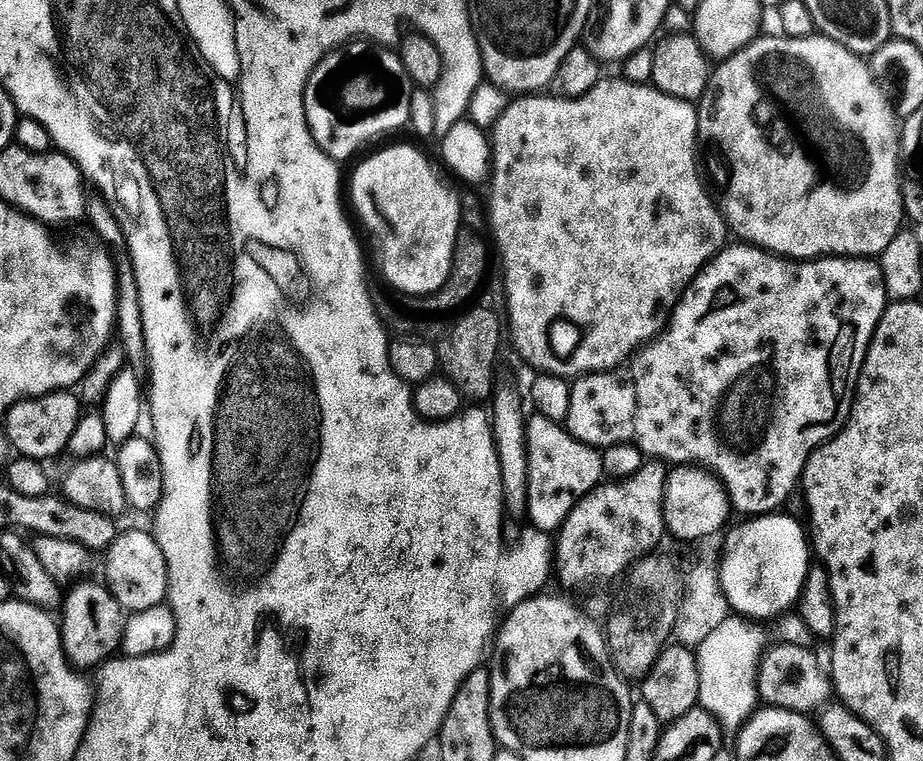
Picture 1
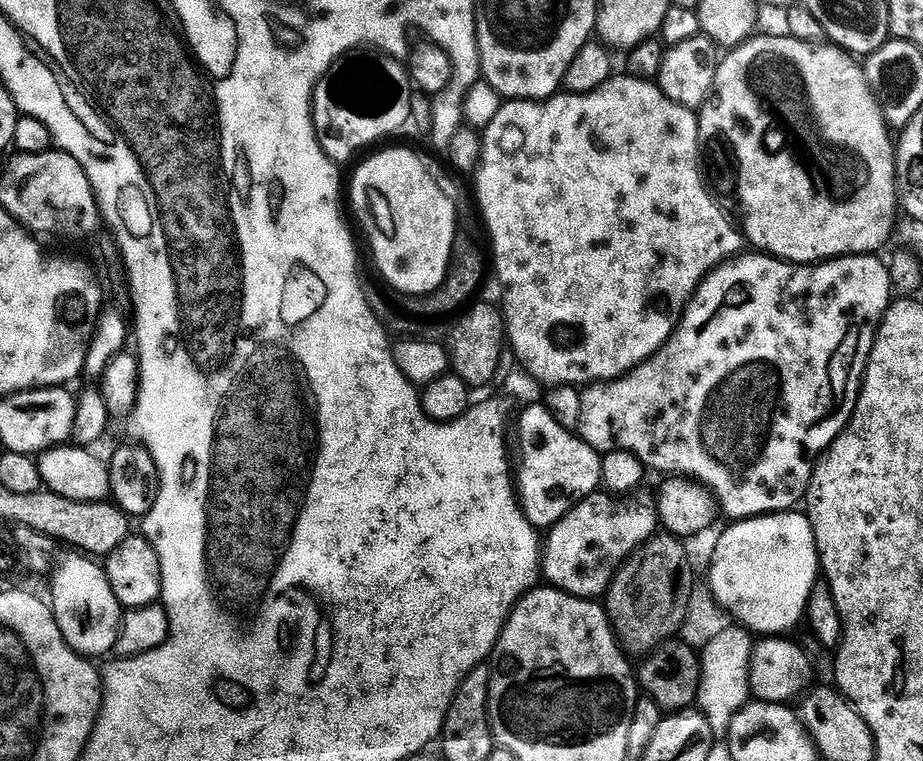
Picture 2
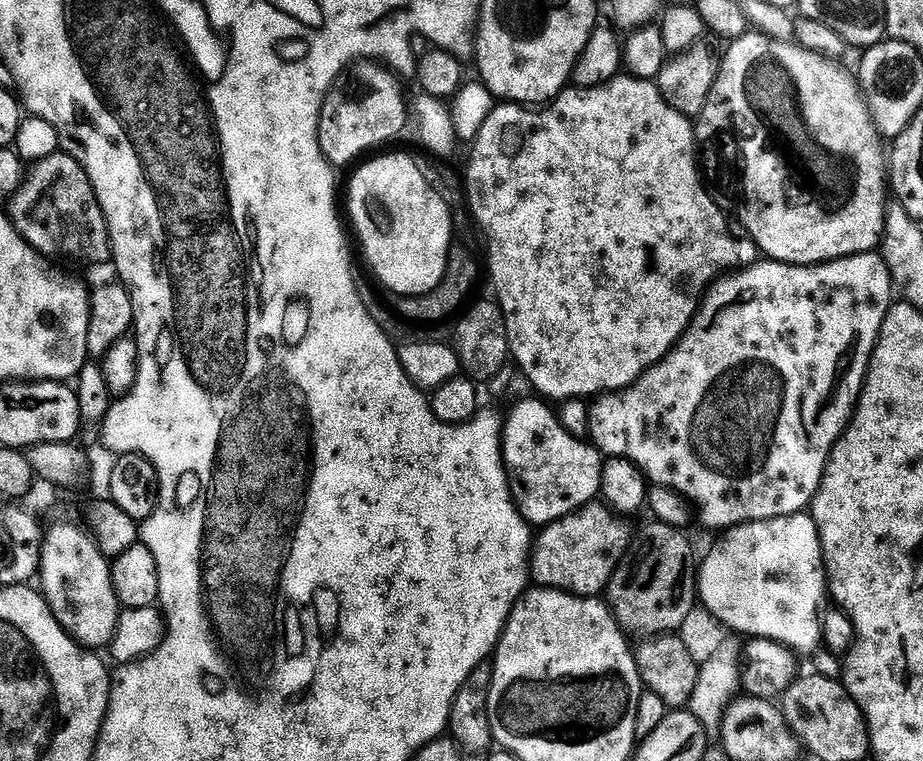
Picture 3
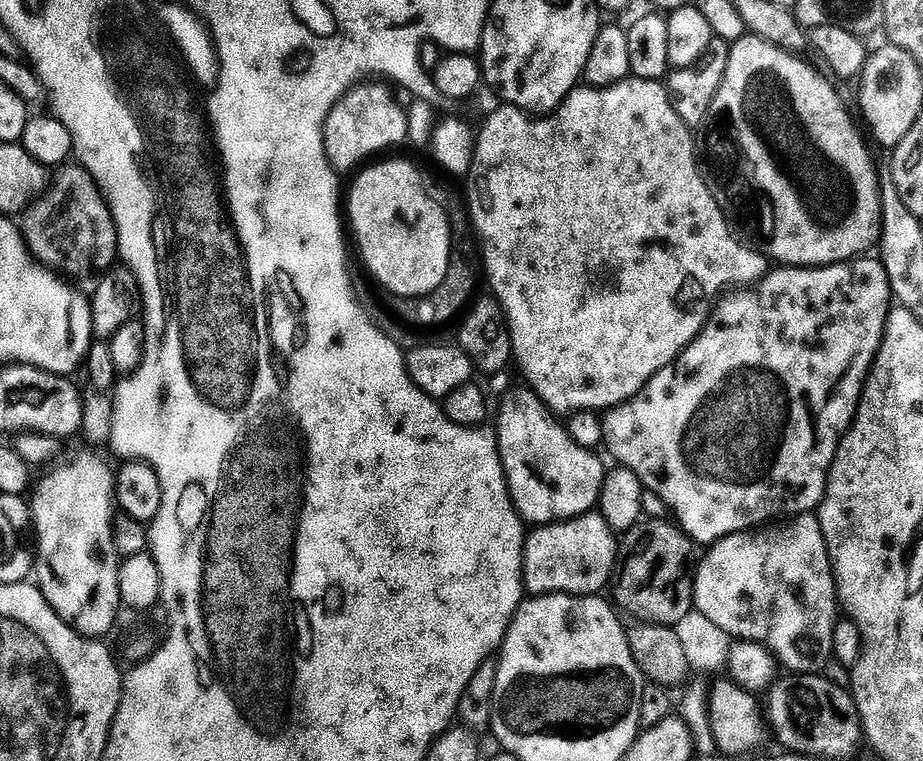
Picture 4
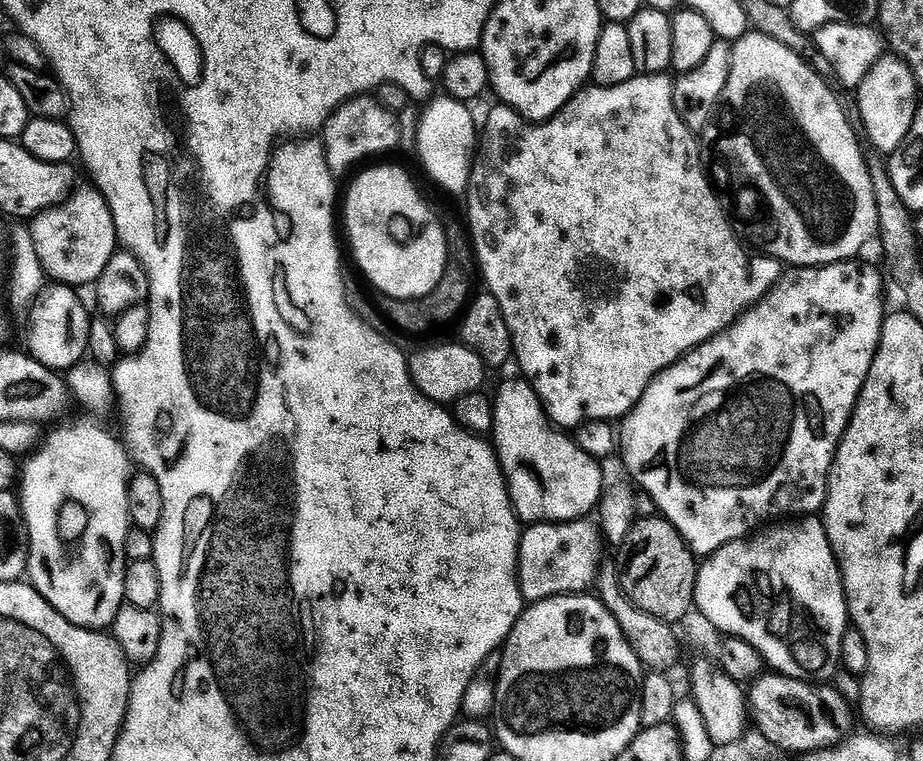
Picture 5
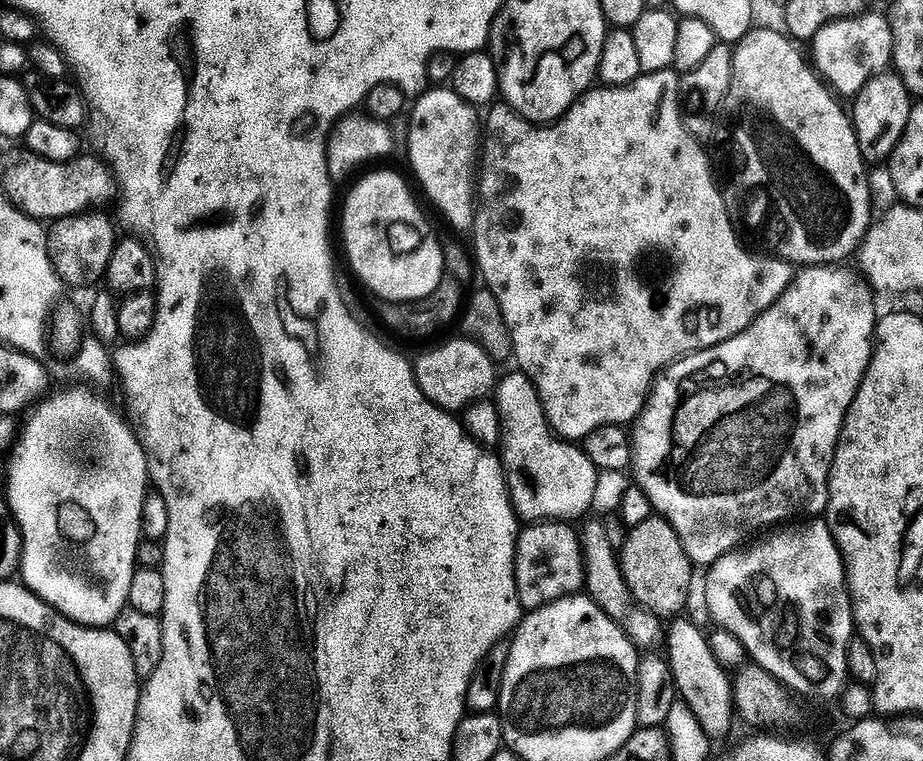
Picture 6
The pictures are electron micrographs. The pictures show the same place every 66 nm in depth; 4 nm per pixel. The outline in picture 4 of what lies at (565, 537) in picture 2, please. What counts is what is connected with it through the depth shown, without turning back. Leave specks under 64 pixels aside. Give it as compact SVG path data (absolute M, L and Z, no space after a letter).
M596 510L529 531L524 541L525 589L532 596L595 596L603 593L603 588L613 583L618 568L616 538L617 533Z

